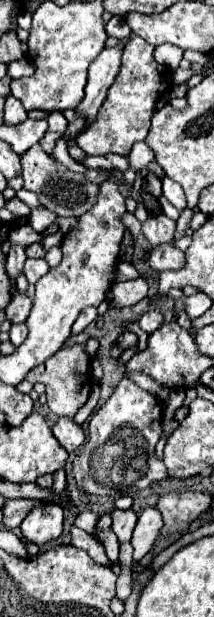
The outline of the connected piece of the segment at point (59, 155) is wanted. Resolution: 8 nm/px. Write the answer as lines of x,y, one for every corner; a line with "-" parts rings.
62,137
58,143
56,143
56,149
54,149
54,159
58,161
58,163
62,163
62,165
66,165
66,167
70,167
72,171
78,171
78,173
86,173
86,167
84,165
80,165
80,163
76,163
70,155
68,155
68,145
66,145
68,141

